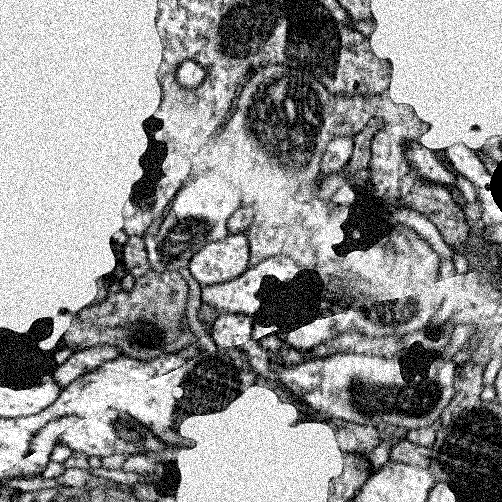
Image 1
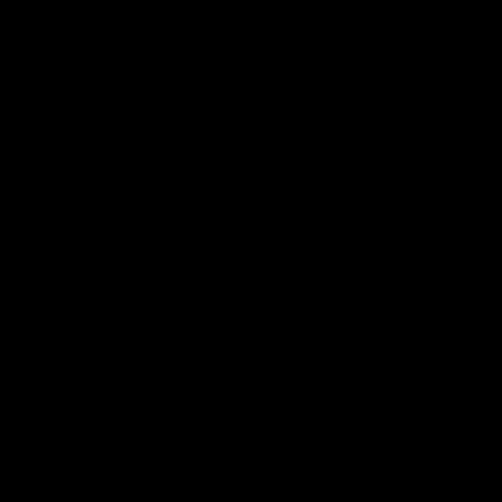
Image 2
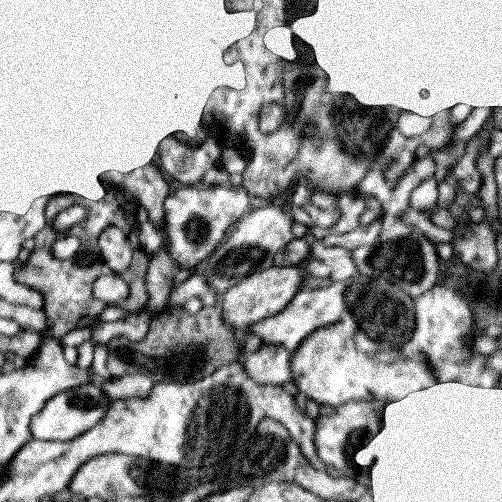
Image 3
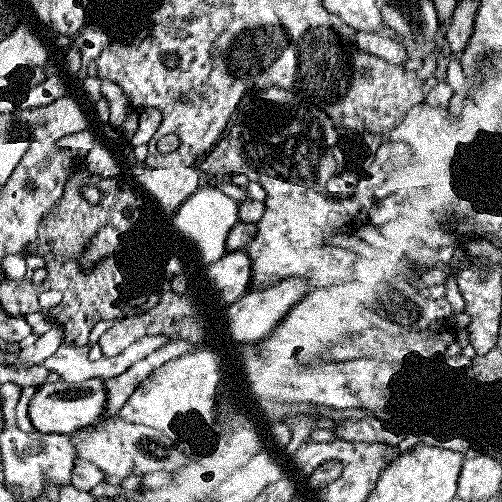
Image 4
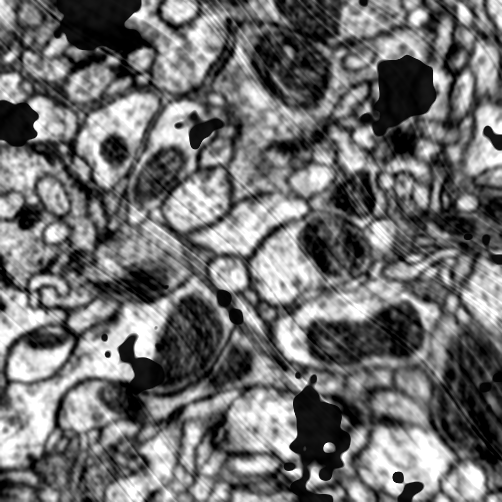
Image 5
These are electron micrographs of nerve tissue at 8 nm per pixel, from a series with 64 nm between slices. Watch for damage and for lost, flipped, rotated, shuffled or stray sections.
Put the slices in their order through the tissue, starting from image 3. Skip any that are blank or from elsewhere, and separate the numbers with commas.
3, 5, 1, 4

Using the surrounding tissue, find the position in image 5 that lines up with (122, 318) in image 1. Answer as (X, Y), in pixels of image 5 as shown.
(114, 268)

